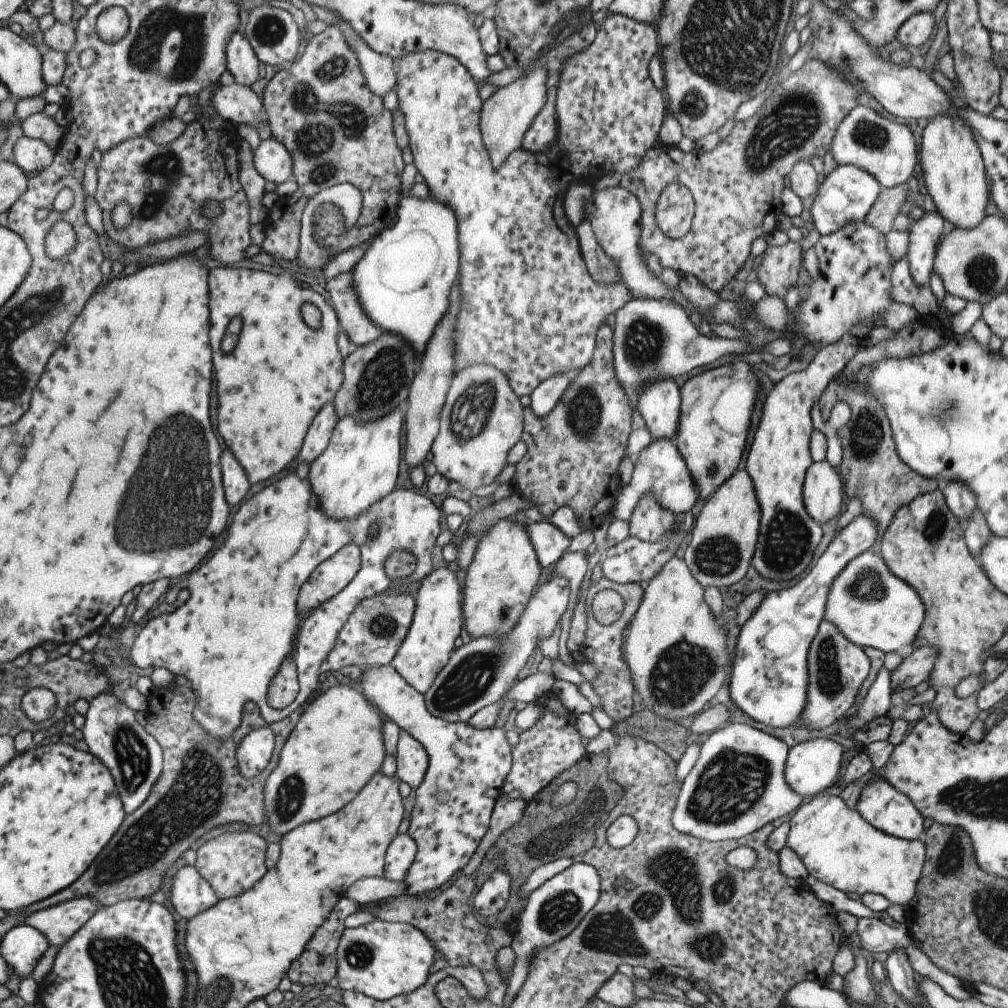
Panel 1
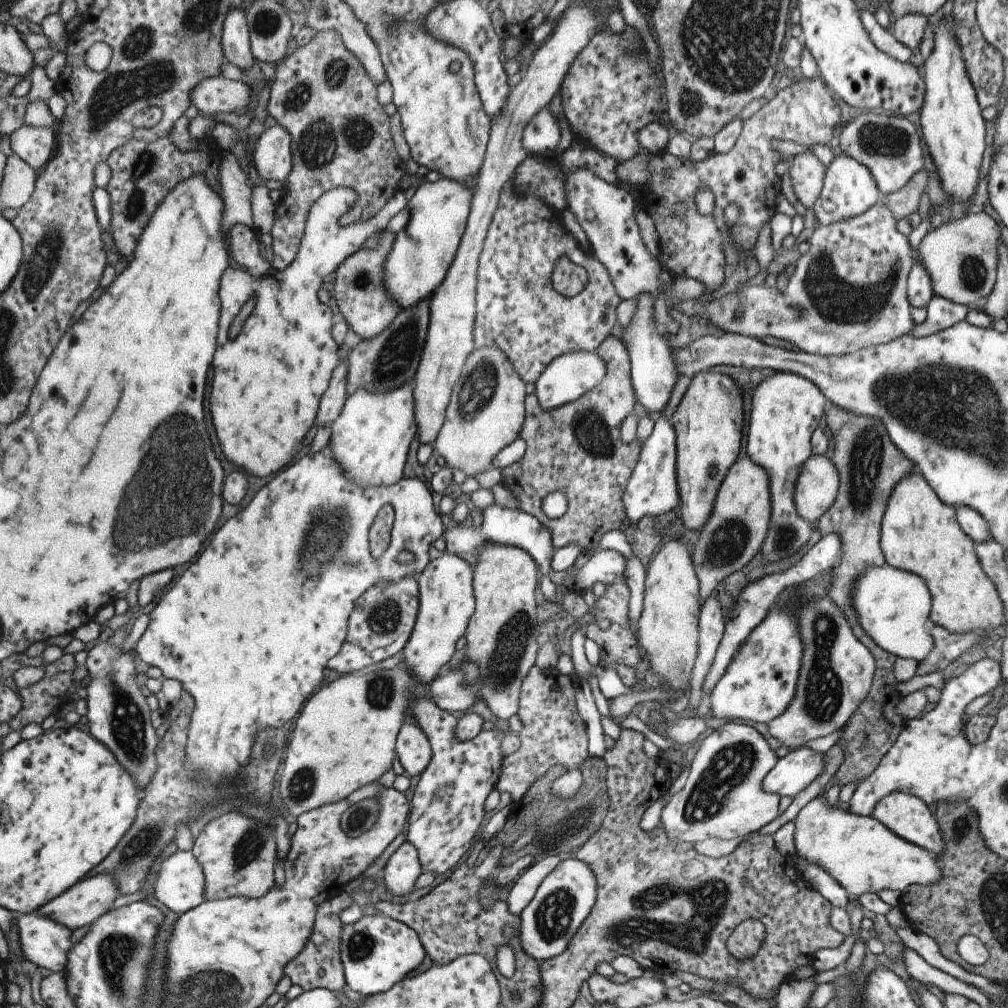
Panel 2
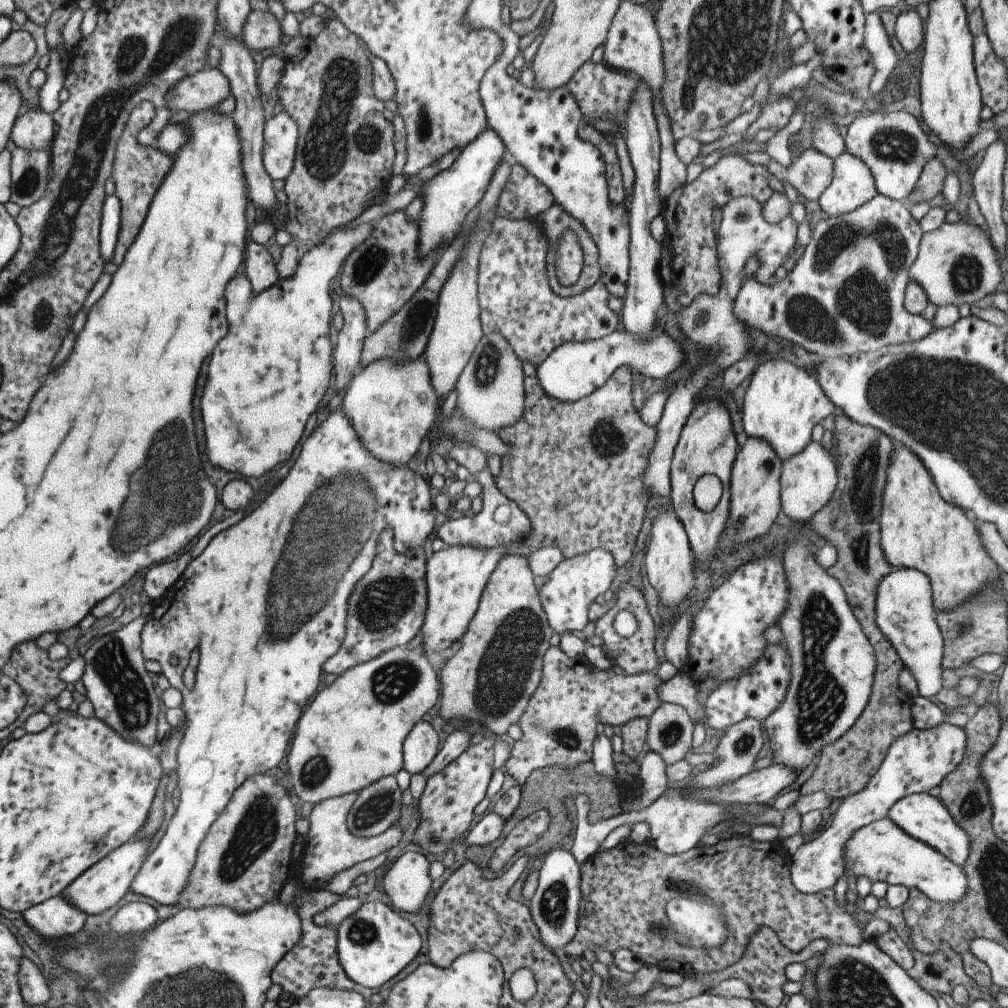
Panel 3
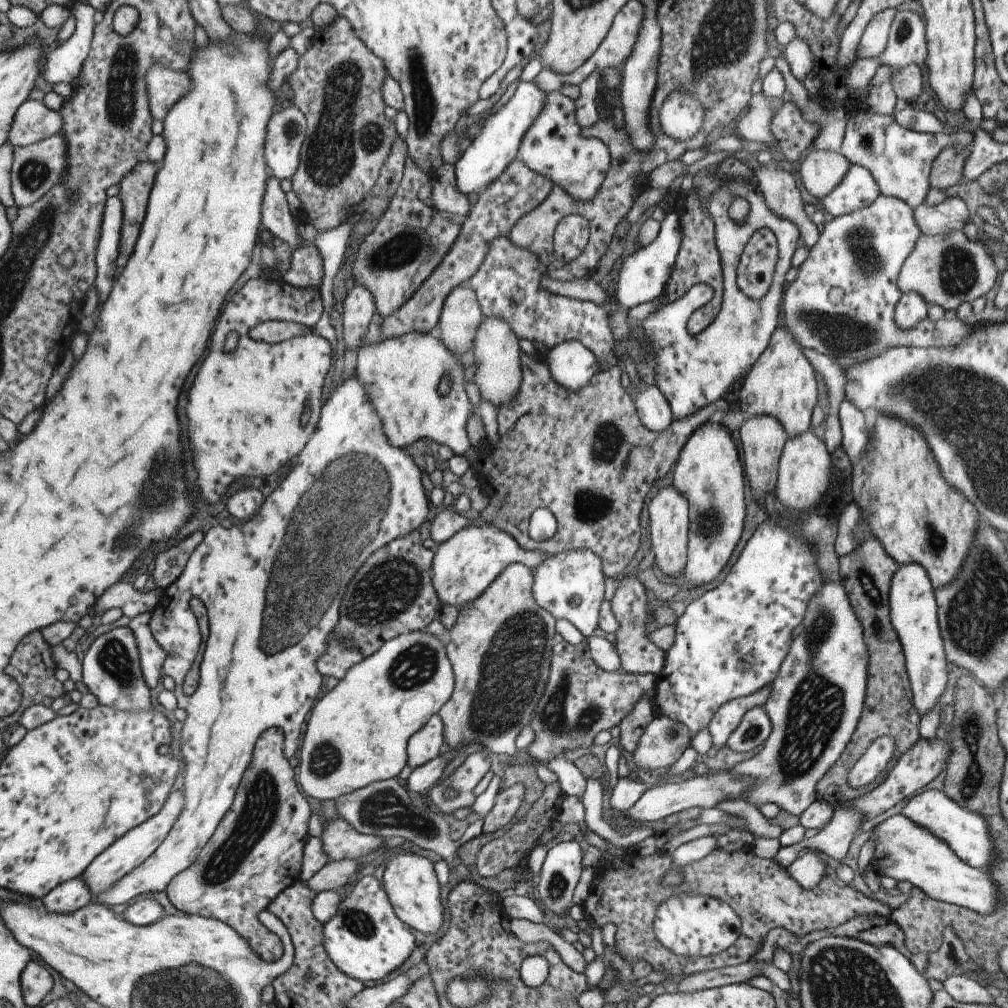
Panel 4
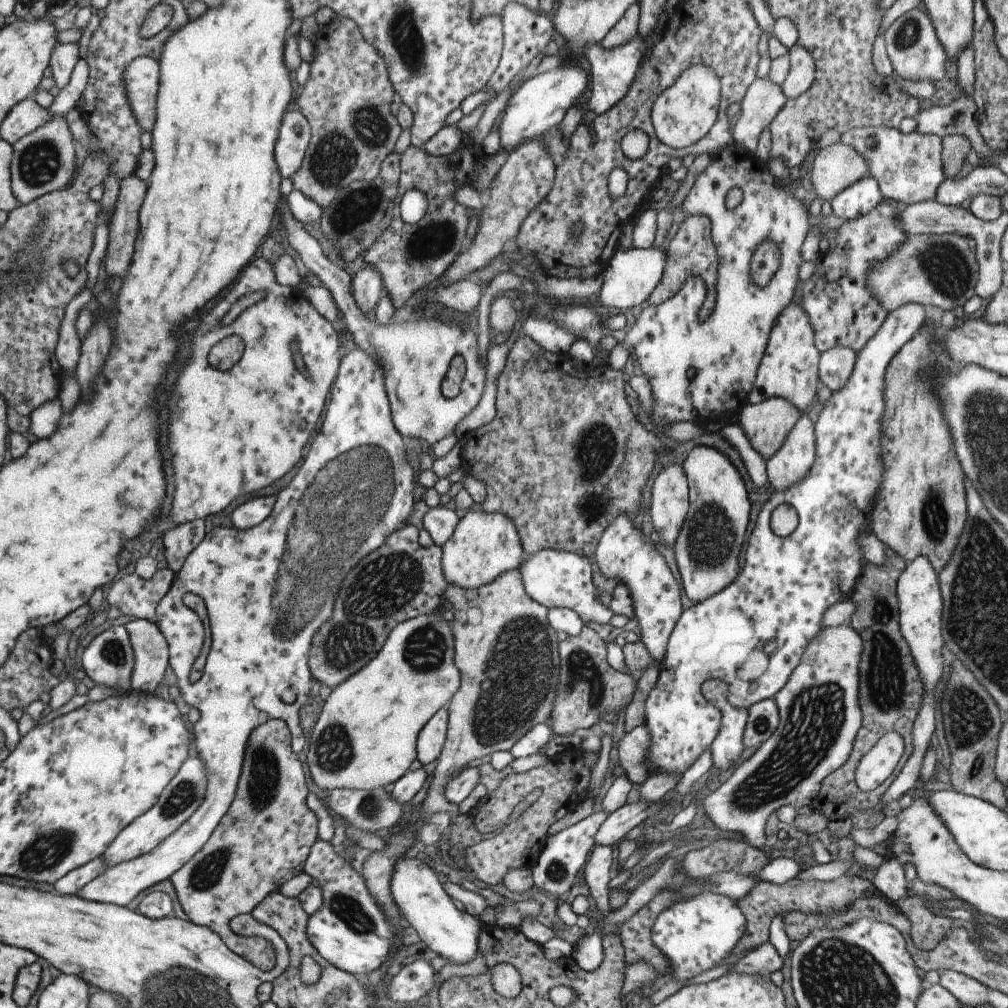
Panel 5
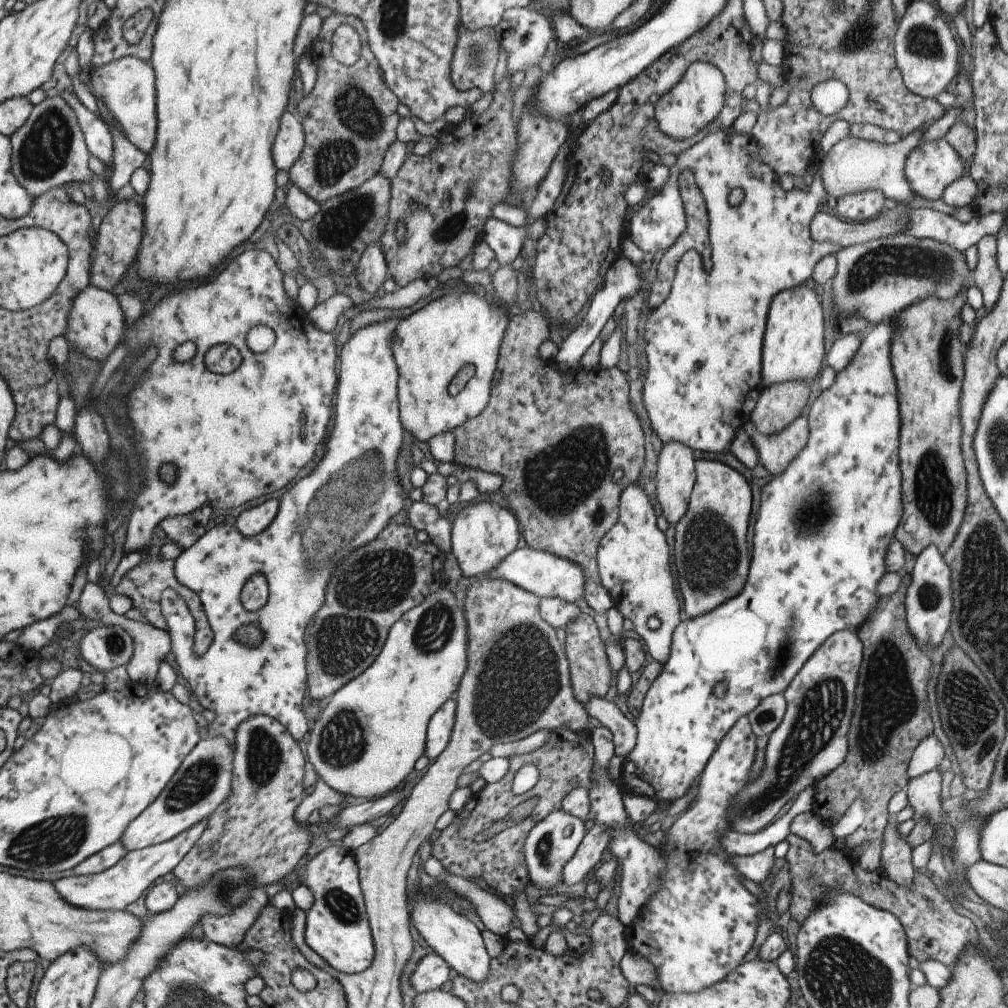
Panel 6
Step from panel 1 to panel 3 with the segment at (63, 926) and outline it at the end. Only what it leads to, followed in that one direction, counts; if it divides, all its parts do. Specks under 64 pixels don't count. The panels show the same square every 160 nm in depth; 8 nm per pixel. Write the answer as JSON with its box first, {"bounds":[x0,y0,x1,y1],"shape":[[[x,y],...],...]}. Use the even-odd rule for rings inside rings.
{"bounds":[59,839,150,914],"shape":[[[131,839],[113,849],[107,856],[72,880],[59,894],[73,907],[88,914],[99,914],[117,904],[117,900],[130,888],[130,882],[142,865],[150,839]]]}

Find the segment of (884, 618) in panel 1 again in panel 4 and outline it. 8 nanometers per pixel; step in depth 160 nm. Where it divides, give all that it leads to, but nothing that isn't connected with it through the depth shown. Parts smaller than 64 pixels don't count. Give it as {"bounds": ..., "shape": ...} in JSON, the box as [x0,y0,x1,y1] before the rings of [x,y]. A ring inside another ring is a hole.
{"bounds":[888,563,946,716],"shape":[[[917,563],[898,565],[888,586],[889,622],[904,654],[912,703],[919,716],[936,706],[946,682],[946,658],[938,627],[934,591],[927,573]]]}

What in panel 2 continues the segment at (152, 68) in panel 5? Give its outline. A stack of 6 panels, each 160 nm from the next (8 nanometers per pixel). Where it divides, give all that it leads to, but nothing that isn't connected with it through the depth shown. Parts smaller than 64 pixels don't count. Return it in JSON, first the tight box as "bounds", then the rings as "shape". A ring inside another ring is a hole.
{"bounds":[190,74,252,115],"shape":[[[221,74],[202,80],[190,92],[190,104],[193,104],[202,115],[235,112],[240,108],[251,108],[252,89],[239,81],[225,79]]]}

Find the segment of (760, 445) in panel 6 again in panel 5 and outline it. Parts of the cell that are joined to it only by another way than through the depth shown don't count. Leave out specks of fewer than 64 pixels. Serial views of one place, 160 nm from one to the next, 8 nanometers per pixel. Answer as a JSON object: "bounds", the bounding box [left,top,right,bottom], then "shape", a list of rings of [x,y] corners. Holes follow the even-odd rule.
{"bounds":[765,415,815,490],"shape":[[[801,415],[785,436],[783,444],[765,461],[766,476],[775,489],[785,490],[805,478],[815,460],[815,436],[813,424]]]}

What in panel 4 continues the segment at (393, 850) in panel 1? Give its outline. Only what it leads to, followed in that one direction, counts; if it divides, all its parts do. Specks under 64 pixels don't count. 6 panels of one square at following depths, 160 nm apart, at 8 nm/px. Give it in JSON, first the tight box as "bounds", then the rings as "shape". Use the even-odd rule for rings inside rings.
{"bounds":[382,853,441,934],"shape":[[[398,853],[386,862],[382,874],[383,892],[392,906],[395,916],[423,934],[433,934],[441,923],[441,900],[439,900],[439,884],[434,873],[434,864],[419,853]]]}

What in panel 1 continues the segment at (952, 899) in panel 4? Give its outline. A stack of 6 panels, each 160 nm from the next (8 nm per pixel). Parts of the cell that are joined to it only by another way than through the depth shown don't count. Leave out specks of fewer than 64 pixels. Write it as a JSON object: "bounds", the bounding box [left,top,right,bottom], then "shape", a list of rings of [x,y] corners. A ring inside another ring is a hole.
{"bounds":[785,792,925,907],"shape":[[[835,792],[819,793],[796,808],[788,822],[785,846],[795,852],[810,877],[852,897],[875,893],[887,899],[891,905],[902,907],[916,901],[916,882],[925,860],[924,844],[916,839],[900,839],[873,828],[856,810],[849,810]]]}

